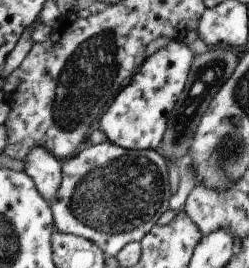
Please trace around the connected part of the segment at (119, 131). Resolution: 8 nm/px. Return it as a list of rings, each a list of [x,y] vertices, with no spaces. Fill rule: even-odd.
[[[170,41],[165,48],[145,57],[137,72],[116,94],[94,128],[104,132],[107,141],[125,150],[157,150],[161,144],[168,115],[178,94],[184,89],[193,53],[185,44]]]

